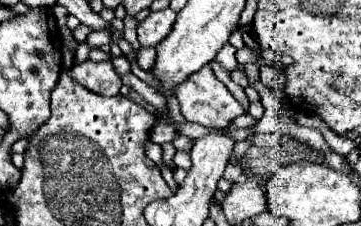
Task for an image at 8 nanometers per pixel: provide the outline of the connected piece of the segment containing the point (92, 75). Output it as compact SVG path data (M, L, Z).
M87 59L81 65L73 65L69 69L69 77L75 79L85 89L89 89L89 91L93 91L97 95L105 95L105 97L113 97L121 89L119 75L115 73L111 61L93 63L93 61Z

